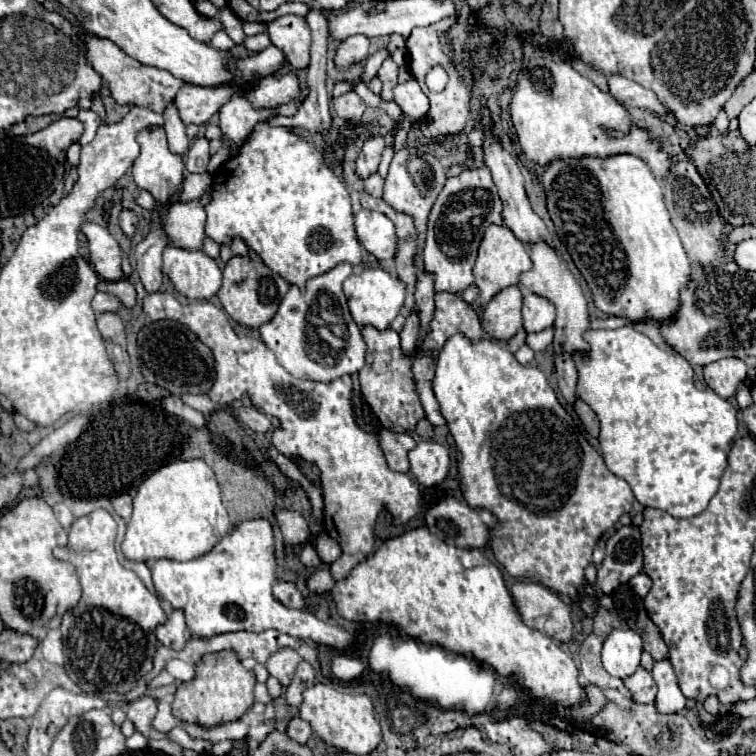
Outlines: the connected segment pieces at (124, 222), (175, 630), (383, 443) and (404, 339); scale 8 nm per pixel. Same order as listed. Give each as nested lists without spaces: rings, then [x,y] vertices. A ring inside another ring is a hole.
[[[122,211],[120,213],[120,227],[122,227],[122,231],[128,239],[132,239],[136,235],[136,223],[138,223],[136,219],[138,217],[132,211]]]
[[[172,611],[168,621],[156,629],[156,637],[158,637],[158,643],[164,645],[164,647],[170,647],[174,651],[184,649],[184,643],[188,639],[184,613],[182,611]]]
[[[382,429],[378,433],[378,443],[380,443],[380,449],[390,469],[400,471],[400,473],[406,473],[410,469],[406,455],[416,445],[416,441],[408,433],[396,433],[396,431]]]
[[[412,311],[406,317],[406,325],[400,331],[400,343],[402,343],[402,351],[406,357],[410,357],[416,349],[416,339],[418,339],[418,315],[416,311]]]

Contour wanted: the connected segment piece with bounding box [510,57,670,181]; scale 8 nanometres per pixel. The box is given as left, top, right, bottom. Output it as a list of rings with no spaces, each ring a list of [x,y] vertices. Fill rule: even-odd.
[[[532,57],[526,61],[522,77],[512,97],[510,115],[524,155],[540,165],[558,157],[610,157],[618,153],[632,153],[644,159],[658,181],[668,175],[670,159],[644,129],[632,125],[628,111],[616,103],[608,93],[602,93],[590,79],[582,77],[570,63],[556,57]],[[604,129],[620,129],[626,133],[622,139],[610,141]]]

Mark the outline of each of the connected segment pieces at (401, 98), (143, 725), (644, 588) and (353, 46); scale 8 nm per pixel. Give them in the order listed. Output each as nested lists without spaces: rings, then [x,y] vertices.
[[[410,79],[406,83],[396,83],[394,101],[412,121],[428,113],[428,97],[422,93],[416,79]]]
[[[140,697],[132,703],[128,703],[126,717],[128,717],[128,721],[132,721],[134,729],[138,733],[142,733],[144,737],[148,737],[148,739],[168,739],[168,735],[156,731],[154,725],[152,725],[152,721],[156,717],[156,699]]]
[[[638,573],[638,575],[634,575],[632,579],[630,579],[630,589],[638,595],[638,597],[646,597],[646,593],[650,591],[650,587],[652,587],[652,581],[650,581],[650,577],[646,575],[646,573]]]
[[[352,35],[338,45],[336,65],[348,67],[354,63],[362,63],[368,57],[368,51],[370,51],[370,39],[366,35]]]

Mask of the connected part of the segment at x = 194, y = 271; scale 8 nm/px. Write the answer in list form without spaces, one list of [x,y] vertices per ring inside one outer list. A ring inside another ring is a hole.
[[[168,243],[164,251],[164,273],[188,299],[210,299],[222,285],[222,271],[202,249],[184,249]]]

